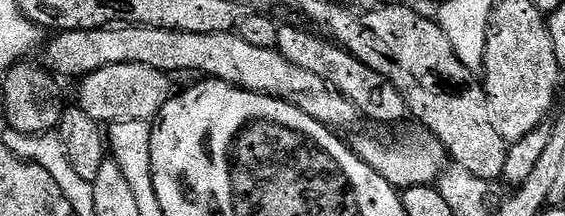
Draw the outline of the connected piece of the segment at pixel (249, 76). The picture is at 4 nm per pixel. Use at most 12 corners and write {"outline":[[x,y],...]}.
{"outline":[[142,24],[61,32],[48,71],[202,72],[342,130],[357,107],[236,31]]}

